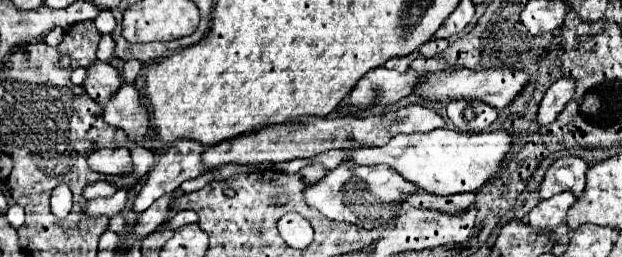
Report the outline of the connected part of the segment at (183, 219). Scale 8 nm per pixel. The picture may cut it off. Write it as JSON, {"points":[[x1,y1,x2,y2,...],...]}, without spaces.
{"points":[[183,210,176,213,176,215,166,223,162,223,163,228,170,228,176,230,184,225,196,223,198,221,198,214,192,210]]}

